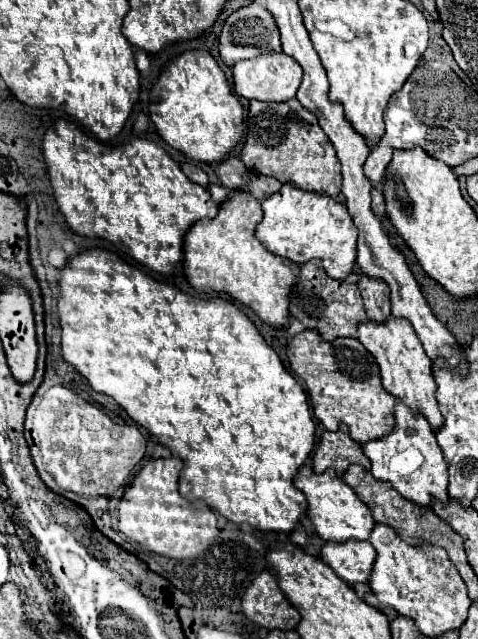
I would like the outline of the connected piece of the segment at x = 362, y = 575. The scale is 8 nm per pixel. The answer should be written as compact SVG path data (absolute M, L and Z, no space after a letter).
M368 540L326 542L320 558L348 584L368 582L376 552Z

